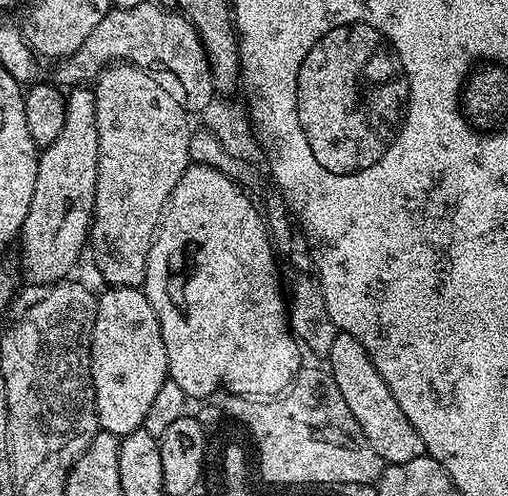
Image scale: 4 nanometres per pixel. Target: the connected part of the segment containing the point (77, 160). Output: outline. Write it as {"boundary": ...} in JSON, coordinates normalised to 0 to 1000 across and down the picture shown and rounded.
{"boundary":[[[150,171],[132,185],[130,244],[106,292],[85,298],[77,315],[67,397],[35,476],[39,538],[59,569],[108,575],[140,556],[134,552],[156,526],[157,504],[175,488],[189,421],[193,236],[179,173]]]}

